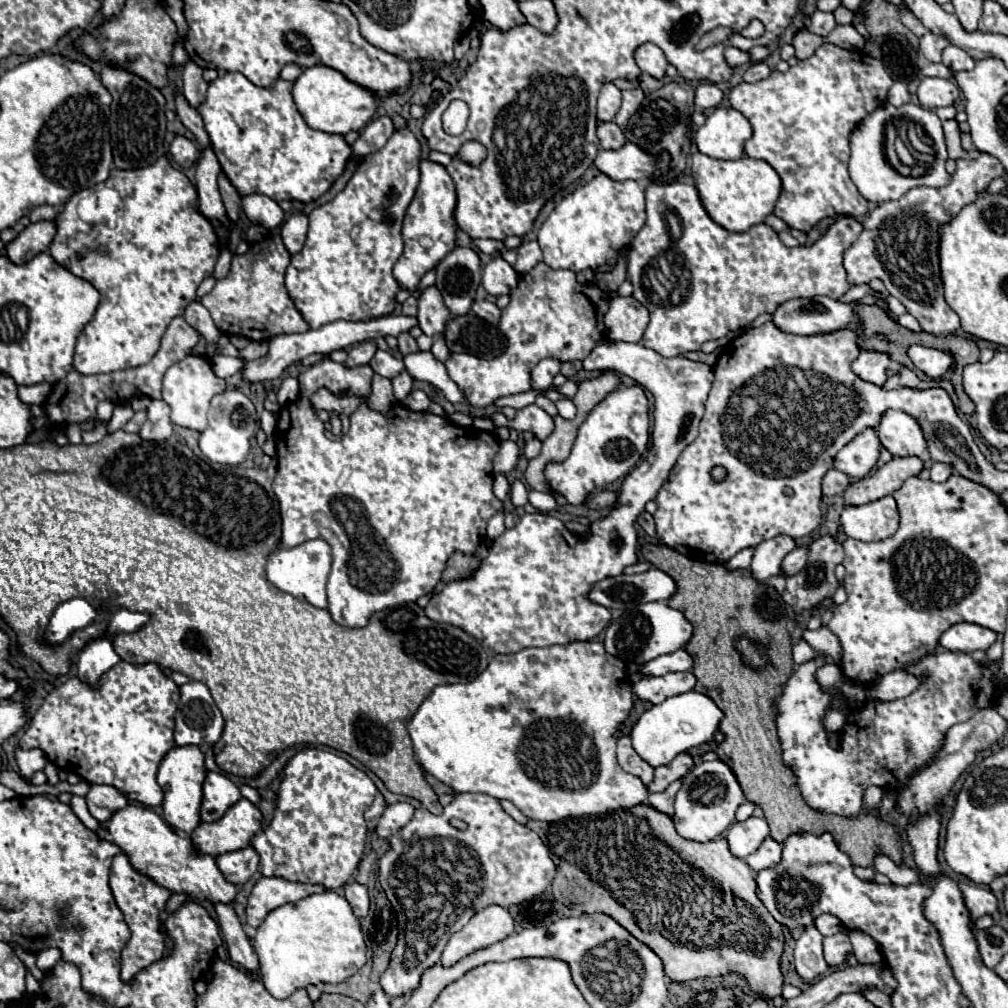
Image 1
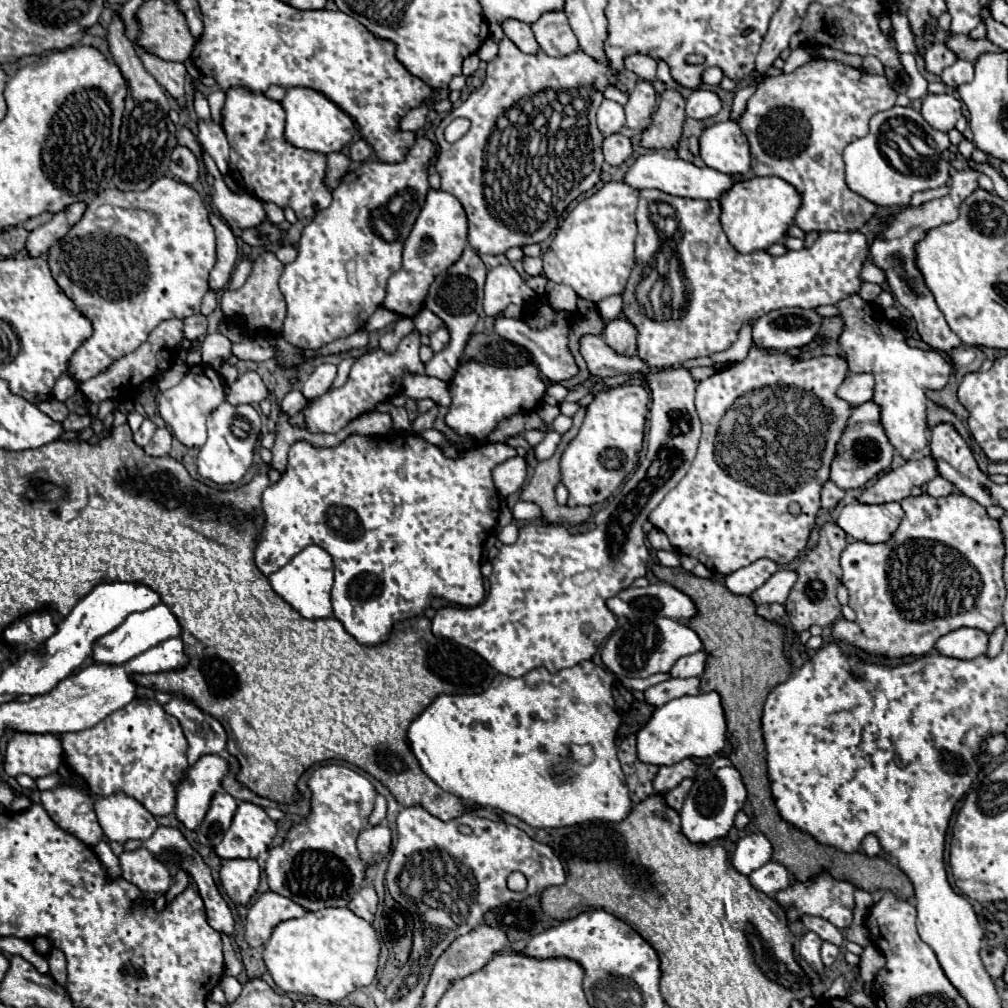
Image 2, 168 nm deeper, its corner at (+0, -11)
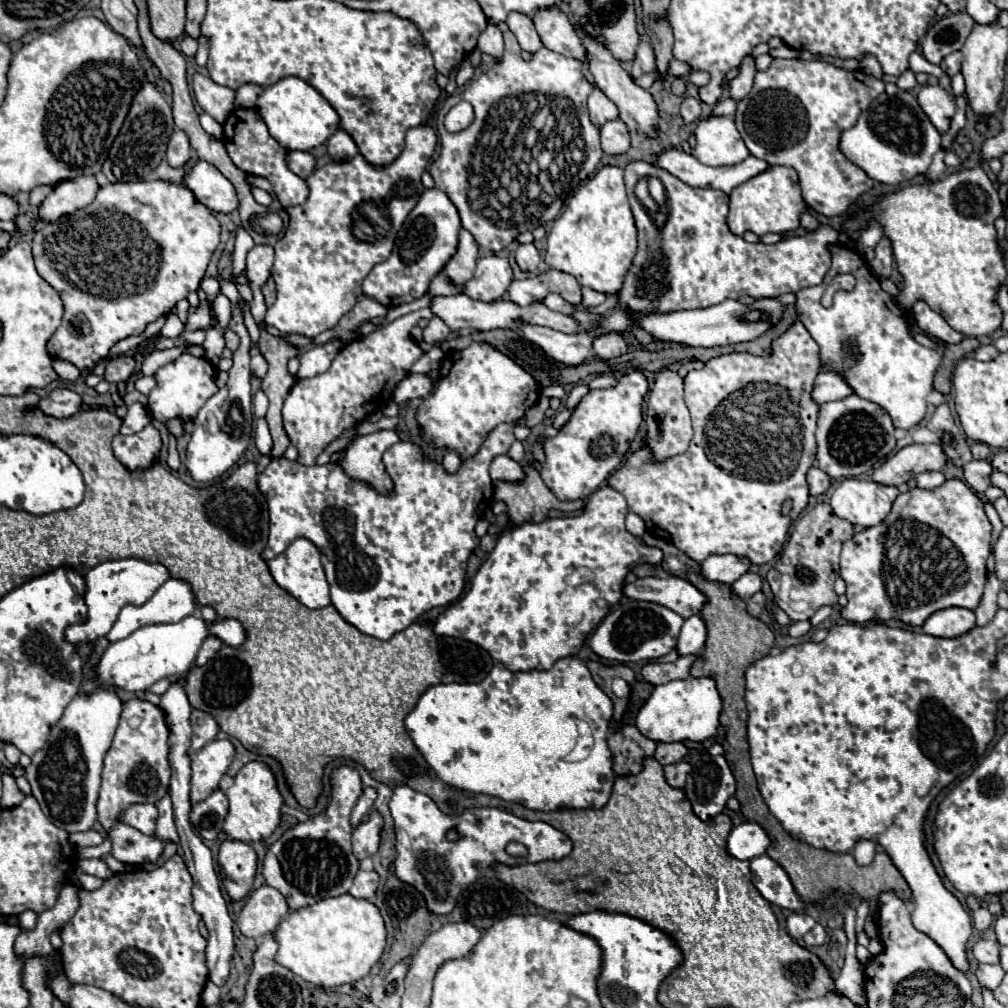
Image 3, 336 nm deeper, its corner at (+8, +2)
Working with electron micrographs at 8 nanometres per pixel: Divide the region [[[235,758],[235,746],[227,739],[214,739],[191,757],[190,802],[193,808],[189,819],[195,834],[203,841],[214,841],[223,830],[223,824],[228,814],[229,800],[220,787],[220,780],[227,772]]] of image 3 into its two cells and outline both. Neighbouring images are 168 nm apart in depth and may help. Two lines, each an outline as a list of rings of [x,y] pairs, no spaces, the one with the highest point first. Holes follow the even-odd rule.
[[[214,739],[191,757],[190,802],[202,802],[220,787],[220,780],[235,758],[235,746],[227,739]]]
[[[221,787],[217,788],[202,800],[193,804],[189,819],[195,834],[203,841],[214,841],[223,830],[223,824],[228,814],[229,800]]]

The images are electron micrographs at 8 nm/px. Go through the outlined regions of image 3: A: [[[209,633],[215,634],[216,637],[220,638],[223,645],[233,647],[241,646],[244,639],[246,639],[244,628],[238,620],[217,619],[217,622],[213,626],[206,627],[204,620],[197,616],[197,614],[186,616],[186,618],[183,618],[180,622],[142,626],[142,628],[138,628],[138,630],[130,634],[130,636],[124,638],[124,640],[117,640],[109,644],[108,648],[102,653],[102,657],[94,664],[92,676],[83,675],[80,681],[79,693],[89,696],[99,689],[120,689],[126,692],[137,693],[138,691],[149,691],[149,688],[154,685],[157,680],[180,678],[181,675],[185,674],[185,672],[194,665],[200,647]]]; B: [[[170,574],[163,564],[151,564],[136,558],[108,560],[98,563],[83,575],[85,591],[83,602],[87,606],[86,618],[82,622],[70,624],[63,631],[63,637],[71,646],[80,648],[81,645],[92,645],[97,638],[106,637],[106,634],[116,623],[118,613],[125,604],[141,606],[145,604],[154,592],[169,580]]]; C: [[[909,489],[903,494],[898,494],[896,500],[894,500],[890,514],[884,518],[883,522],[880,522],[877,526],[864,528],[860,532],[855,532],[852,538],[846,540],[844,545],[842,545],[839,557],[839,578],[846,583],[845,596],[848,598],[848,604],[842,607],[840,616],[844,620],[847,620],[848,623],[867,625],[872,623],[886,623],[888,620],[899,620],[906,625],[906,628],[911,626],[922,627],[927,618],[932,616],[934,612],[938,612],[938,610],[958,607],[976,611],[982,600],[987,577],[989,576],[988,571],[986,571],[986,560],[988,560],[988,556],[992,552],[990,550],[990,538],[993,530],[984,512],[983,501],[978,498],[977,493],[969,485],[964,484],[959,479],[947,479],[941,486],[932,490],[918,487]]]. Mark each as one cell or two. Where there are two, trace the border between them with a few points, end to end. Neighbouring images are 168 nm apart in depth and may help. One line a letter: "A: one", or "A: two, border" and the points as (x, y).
A: one
B: one
C: one

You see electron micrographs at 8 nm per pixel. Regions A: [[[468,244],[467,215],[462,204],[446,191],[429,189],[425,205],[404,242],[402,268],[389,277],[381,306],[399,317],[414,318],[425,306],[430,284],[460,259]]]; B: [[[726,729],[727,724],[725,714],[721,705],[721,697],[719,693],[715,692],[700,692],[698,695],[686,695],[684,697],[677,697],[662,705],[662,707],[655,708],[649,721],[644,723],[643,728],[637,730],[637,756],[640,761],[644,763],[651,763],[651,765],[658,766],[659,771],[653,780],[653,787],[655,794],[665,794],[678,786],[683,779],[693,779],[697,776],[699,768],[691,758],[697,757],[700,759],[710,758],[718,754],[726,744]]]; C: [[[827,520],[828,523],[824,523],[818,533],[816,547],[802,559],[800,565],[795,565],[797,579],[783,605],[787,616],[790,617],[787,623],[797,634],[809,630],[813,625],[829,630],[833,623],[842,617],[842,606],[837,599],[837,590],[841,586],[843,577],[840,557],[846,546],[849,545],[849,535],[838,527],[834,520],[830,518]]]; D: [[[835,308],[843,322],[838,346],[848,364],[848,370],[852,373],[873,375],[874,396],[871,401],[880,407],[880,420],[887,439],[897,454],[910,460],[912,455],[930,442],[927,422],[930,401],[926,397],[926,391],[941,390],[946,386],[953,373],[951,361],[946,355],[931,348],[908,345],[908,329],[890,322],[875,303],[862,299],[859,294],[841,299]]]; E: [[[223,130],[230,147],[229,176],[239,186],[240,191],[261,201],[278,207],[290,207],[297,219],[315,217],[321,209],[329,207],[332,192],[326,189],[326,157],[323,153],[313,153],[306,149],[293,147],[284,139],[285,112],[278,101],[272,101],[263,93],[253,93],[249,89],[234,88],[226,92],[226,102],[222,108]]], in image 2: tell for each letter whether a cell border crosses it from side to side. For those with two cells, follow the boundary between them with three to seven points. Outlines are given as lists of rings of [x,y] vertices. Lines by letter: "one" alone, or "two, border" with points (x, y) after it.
A: one
B: two, border (690, 758), (686, 757), (672, 764), (662, 765), (659, 768)
C: one
D: one
E: one

